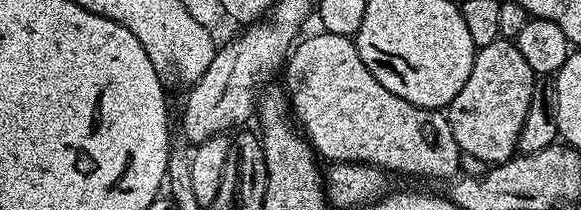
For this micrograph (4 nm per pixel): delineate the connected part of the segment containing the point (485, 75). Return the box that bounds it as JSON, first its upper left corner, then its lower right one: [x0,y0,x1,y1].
[447,40,535,164]

